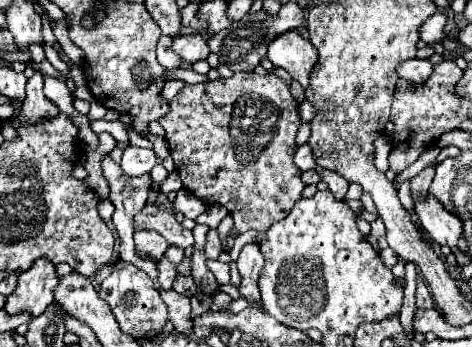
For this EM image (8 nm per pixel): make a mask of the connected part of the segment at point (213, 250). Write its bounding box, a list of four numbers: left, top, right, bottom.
[205,229,221,259]

